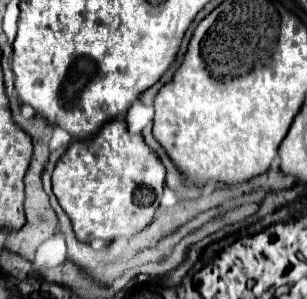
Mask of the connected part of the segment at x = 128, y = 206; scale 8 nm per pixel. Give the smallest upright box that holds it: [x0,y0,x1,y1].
[53,122,165,242]

